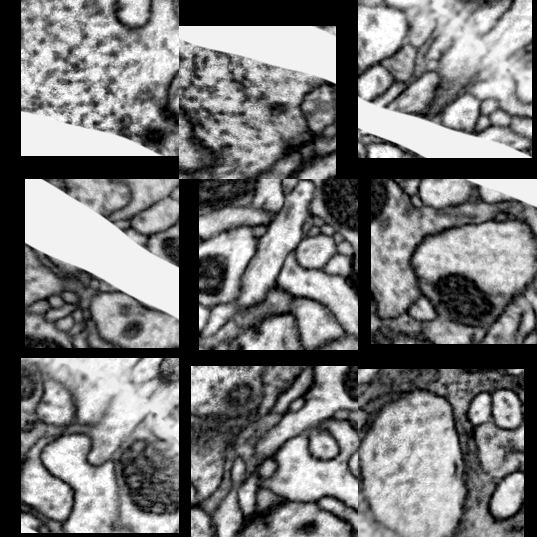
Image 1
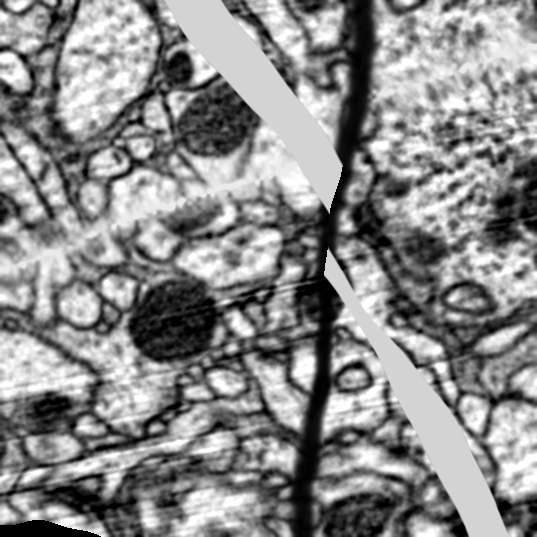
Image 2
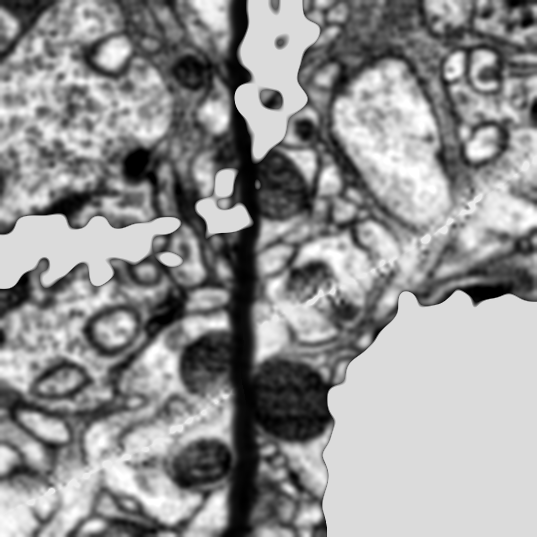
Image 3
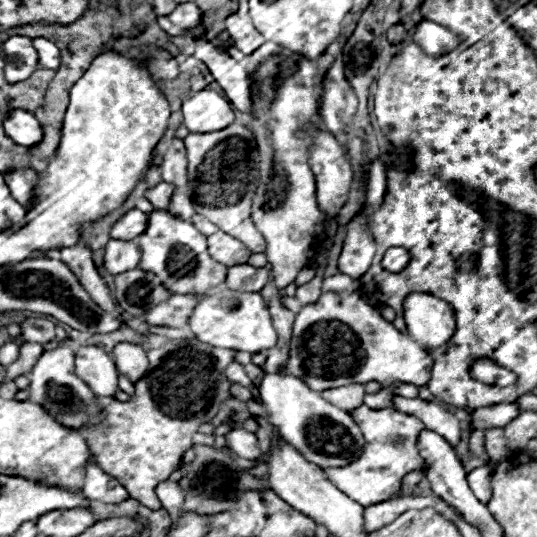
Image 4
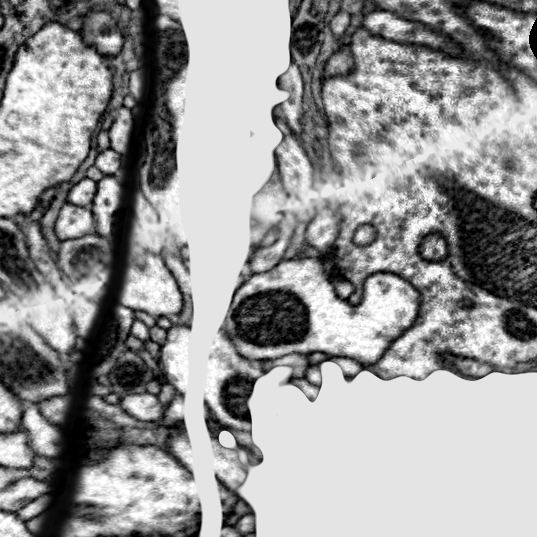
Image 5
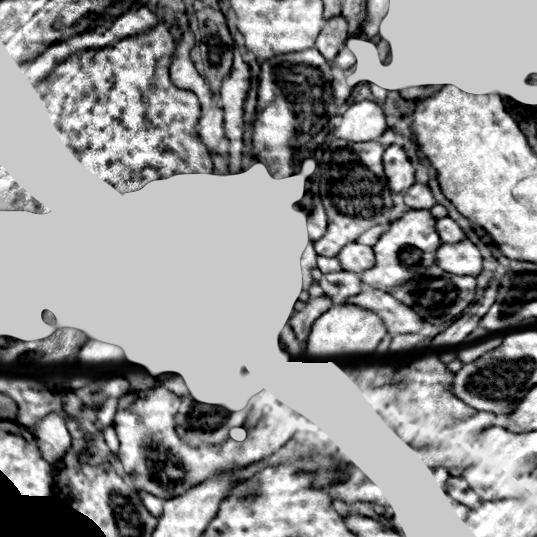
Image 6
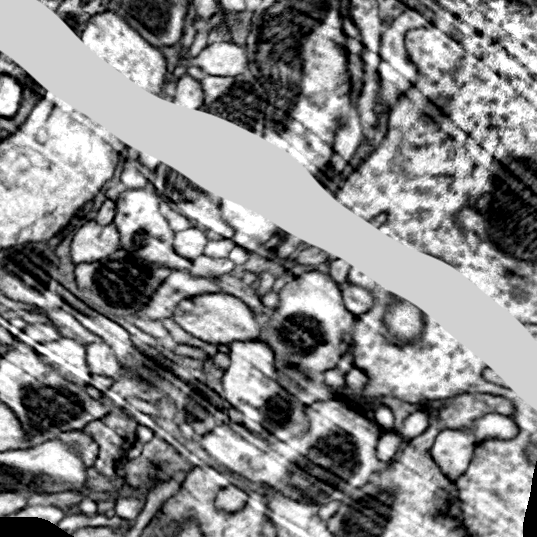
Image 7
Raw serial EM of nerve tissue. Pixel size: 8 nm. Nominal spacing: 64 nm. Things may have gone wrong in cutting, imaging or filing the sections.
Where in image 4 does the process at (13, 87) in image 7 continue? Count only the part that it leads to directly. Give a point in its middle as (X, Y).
(20, 126)

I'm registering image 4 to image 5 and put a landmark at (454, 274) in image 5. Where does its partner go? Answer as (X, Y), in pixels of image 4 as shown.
(487, 287)

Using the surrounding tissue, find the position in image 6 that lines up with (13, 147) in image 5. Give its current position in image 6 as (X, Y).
(520, 191)

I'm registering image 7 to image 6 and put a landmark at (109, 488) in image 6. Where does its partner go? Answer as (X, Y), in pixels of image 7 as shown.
(390, 496)

